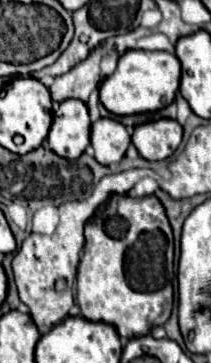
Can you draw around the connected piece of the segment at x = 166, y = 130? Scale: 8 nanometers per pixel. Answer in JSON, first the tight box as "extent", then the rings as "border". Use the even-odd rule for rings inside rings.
{"extent":[131,118,183,160],"border":[[[159,118],[159,120],[151,120],[135,126],[131,140],[143,158],[163,160],[177,150],[181,142],[181,134],[183,134],[183,128],[177,120]]]}

